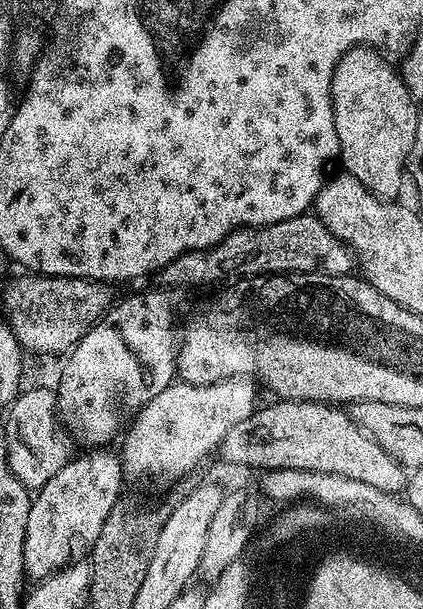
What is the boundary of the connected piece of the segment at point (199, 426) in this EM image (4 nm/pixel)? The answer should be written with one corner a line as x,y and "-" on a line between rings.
224,378
211,384
191,384
174,381
172,386
163,388
163,392
153,394
149,401
136,411
133,423
124,431
125,443
119,449
121,468
126,479
129,478
161,478
166,474
169,478
181,478
189,474
209,453
220,447
223,436
239,422
251,416
258,409
257,390
259,386
252,378

